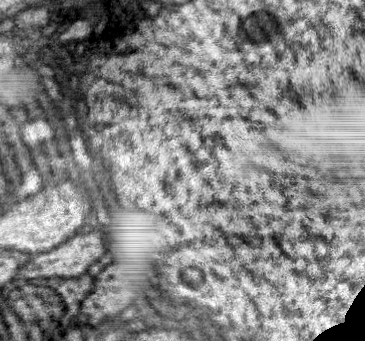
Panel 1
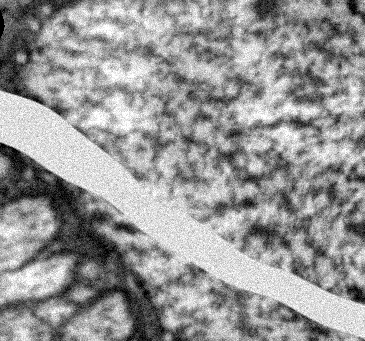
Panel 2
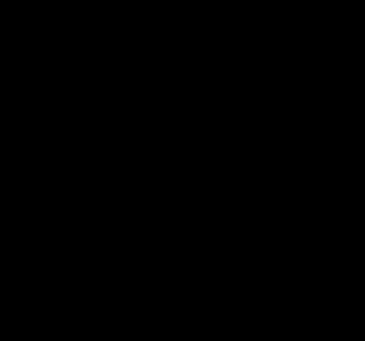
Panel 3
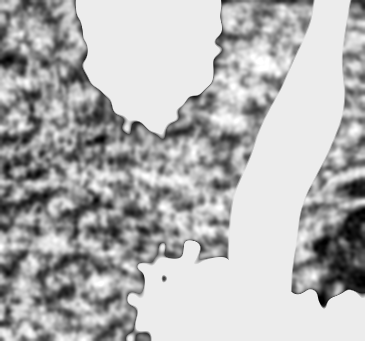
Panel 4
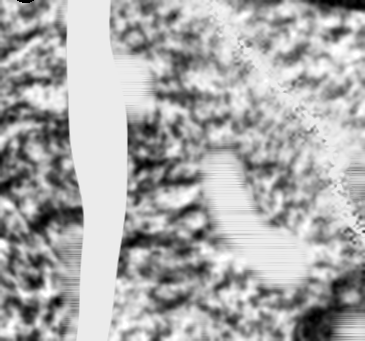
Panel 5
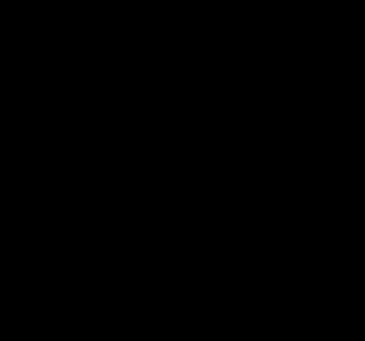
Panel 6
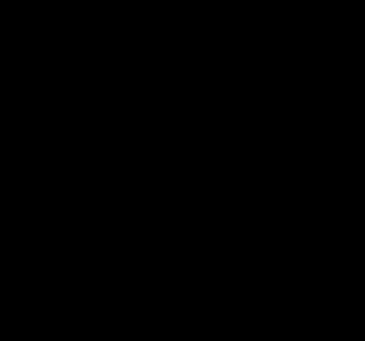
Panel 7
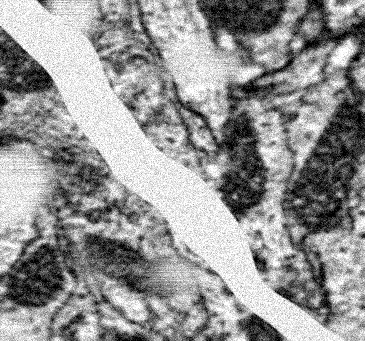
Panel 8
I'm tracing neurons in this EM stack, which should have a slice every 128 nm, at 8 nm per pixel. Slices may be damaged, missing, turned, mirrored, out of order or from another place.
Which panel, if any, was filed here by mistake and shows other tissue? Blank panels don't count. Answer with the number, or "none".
8

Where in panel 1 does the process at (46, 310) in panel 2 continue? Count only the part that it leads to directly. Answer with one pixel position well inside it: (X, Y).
(73, 288)

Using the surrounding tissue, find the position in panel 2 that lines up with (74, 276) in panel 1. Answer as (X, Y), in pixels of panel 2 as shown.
(69, 293)

